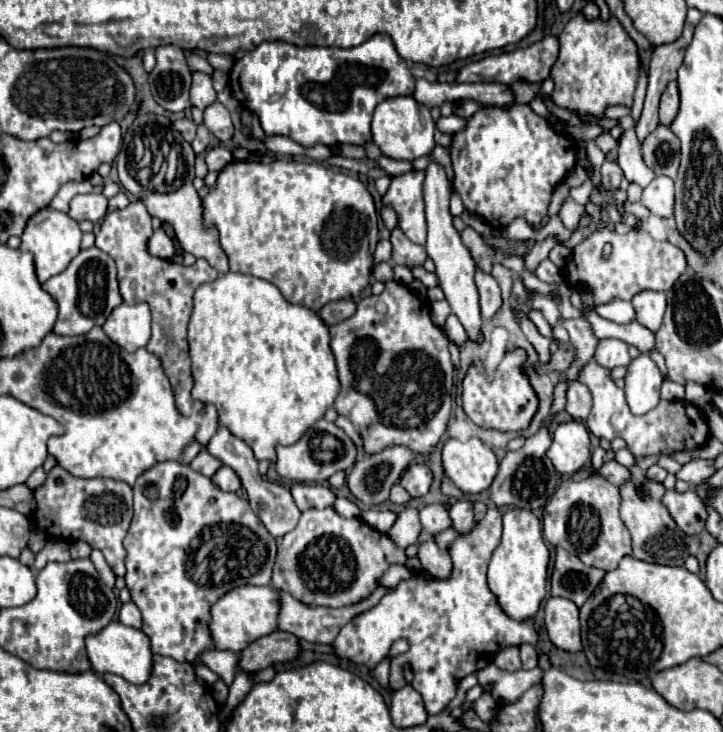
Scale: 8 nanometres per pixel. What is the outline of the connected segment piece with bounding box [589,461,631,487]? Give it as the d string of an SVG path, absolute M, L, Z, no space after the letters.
M609 461L601 469L597 469L597 471L593 467L589 467L589 471L603 475L607 481L611 481L617 487L621 487L623 483L627 483L631 479L631 471L627 467L623 467L623 465L619 465L617 461Z

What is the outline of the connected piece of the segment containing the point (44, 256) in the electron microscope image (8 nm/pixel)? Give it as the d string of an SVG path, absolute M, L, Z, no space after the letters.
M41 209L39 213L35 213L23 235L21 235L21 251L29 251L35 259L35 273L39 277L41 283L45 283L49 277L59 275L63 269L67 269L69 261L81 251L81 229L79 223L75 219L71 219L67 213L55 211L55 209Z

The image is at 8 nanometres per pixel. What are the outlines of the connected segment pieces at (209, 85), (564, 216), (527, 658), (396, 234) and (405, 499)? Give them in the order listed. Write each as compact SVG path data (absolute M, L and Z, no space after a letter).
M193 73L193 85L191 85L191 105L205 109L207 105L215 103L215 89L213 81L205 73Z
M563 203L559 217L569 231L575 231L579 227L579 207L571 207L571 203Z
M519 645L519 651L521 651L521 663L523 663L523 669L535 669L537 667L537 651L533 645Z
M395 227L391 231L389 241L393 245L393 257L391 257L391 261L395 265L405 265L405 267L413 269L413 267L419 267L419 265L425 263L425 259L427 259L425 247L423 245L415 245L413 241L409 241L399 227Z
M397 483L397 485L393 485L391 487L391 497L389 497L389 501L391 503L399 503L399 505L405 505L405 503L409 503L411 501L411 497L409 497L409 493Z

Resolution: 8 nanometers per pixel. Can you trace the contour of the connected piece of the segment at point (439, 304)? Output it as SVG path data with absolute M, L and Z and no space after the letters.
M435 301L435 303L431 305L431 319L433 319L435 325L439 325L439 327L445 325L445 319L449 317L449 313L451 313L451 309L449 309L447 301Z

